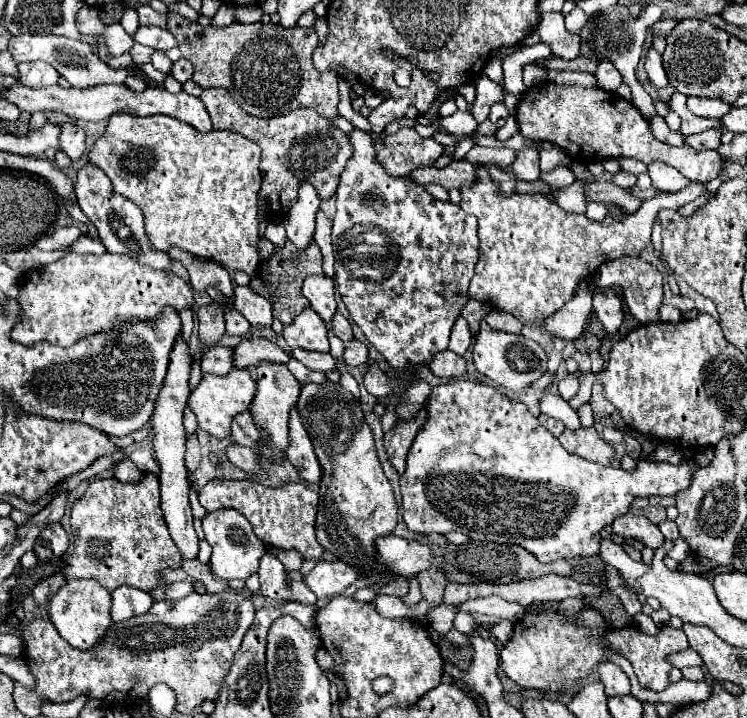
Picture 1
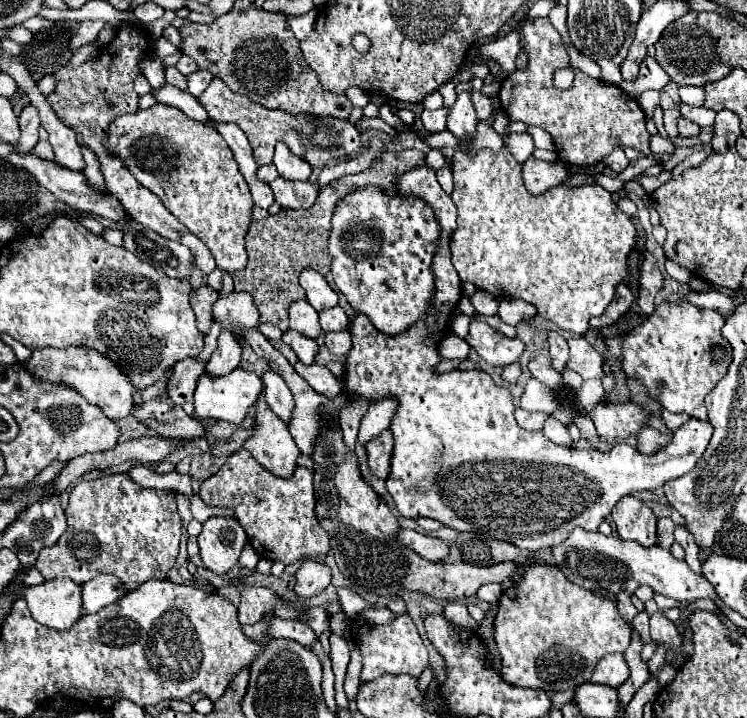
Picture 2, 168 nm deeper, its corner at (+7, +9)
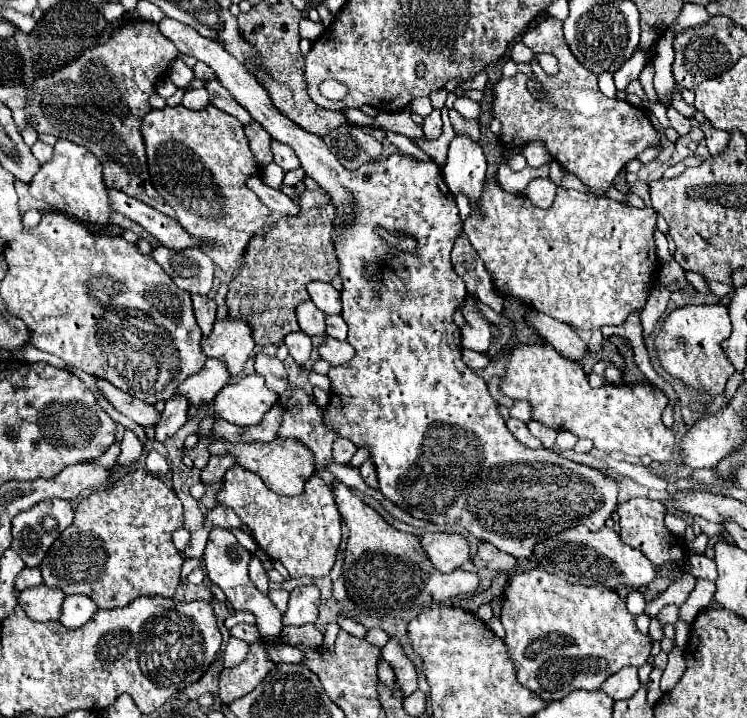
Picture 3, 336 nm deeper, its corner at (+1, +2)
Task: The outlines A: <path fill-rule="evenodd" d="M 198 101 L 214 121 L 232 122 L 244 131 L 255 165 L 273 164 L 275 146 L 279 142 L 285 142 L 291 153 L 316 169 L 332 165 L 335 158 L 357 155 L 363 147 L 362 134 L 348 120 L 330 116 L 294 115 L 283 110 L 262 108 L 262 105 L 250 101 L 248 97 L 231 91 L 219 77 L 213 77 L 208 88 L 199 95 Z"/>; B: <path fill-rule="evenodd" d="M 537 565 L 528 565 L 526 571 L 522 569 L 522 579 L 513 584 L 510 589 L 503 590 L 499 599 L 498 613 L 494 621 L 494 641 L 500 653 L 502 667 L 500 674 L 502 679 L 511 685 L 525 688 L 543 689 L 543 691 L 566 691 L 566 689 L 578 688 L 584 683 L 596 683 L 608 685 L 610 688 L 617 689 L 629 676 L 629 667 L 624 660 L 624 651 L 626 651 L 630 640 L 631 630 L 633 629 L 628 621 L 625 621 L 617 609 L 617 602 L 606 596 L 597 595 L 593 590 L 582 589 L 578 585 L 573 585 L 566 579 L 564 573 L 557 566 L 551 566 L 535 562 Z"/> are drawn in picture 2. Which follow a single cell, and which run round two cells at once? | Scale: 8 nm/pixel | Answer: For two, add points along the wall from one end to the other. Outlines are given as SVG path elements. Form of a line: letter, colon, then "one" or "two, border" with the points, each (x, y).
A: one
B: two, border (623, 653), (617, 651), (607, 653), (595, 665), (590, 677), (591, 681)

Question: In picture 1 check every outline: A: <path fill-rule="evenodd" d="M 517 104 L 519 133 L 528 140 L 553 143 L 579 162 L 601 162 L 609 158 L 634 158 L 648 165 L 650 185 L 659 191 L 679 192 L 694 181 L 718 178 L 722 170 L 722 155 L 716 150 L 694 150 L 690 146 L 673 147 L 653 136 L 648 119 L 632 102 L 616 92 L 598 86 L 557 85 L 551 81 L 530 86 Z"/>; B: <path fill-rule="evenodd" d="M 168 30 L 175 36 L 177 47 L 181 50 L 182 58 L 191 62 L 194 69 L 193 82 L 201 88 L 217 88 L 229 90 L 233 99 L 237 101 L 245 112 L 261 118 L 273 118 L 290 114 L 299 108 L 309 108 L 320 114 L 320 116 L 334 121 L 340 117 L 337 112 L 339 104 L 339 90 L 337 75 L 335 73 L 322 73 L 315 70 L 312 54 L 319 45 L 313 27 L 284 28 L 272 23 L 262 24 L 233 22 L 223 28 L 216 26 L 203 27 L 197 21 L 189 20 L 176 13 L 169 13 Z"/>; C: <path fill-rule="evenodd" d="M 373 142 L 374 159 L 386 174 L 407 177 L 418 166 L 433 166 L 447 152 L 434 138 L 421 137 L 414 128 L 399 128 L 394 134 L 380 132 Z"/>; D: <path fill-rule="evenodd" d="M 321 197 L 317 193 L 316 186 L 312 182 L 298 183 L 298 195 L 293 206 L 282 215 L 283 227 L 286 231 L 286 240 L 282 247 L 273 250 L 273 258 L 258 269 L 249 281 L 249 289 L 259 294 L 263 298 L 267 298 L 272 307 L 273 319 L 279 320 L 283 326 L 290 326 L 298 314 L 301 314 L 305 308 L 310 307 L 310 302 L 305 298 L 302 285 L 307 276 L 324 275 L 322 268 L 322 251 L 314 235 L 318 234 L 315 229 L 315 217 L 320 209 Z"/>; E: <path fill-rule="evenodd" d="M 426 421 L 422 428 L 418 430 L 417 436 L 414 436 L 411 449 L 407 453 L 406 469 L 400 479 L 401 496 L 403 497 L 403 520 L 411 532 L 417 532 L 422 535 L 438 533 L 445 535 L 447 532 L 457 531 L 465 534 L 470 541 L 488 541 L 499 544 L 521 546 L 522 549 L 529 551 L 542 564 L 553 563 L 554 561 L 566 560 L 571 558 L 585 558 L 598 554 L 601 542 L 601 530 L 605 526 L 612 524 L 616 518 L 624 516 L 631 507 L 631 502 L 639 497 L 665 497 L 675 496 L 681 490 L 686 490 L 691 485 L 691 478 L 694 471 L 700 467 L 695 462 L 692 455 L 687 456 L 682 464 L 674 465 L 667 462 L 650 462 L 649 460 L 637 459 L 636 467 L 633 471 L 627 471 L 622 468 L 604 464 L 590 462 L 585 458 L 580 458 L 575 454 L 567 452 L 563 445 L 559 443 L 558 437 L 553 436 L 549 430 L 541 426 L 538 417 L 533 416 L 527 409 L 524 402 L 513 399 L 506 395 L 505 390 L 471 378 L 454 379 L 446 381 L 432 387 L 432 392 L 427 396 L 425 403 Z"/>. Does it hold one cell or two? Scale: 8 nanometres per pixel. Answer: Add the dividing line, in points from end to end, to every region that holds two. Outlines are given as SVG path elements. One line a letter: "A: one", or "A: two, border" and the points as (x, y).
A: two, border (648, 165), (654, 161), (662, 161), (686, 177), (694, 180)
B: one
C: one
D: two, border (286, 239), (298, 249), (302, 249), (313, 239)
E: one

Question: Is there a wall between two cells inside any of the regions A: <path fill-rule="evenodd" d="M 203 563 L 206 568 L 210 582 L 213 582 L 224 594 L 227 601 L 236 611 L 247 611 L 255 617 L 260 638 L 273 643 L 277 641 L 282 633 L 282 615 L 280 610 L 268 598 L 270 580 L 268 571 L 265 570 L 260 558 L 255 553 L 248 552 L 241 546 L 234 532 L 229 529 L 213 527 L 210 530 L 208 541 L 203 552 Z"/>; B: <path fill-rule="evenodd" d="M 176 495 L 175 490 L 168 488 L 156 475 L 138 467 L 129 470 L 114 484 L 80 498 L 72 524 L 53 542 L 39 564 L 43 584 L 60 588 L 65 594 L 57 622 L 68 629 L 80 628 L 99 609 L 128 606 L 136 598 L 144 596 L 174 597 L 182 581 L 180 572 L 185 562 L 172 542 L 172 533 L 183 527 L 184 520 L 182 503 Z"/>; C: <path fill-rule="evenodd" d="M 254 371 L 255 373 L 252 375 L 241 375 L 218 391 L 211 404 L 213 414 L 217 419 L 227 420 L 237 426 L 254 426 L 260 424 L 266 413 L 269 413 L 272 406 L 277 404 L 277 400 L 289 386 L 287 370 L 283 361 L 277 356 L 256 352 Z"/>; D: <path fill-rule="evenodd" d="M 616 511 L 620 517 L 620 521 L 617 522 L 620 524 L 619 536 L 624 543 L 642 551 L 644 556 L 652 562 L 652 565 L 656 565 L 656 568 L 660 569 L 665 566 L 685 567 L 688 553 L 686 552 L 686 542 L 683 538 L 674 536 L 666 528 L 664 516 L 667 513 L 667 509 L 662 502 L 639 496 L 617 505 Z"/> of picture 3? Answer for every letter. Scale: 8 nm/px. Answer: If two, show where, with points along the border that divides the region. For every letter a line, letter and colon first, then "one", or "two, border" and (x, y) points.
A: two, border (251, 553), (248, 563), (249, 577), (255, 587), (260, 592), (266, 594)
B: two, border (65, 595), (76, 593), (87, 595), (99, 608)
C: two, border (255, 373), (259, 373), (264, 378), (265, 383), (279, 396)
D: one

